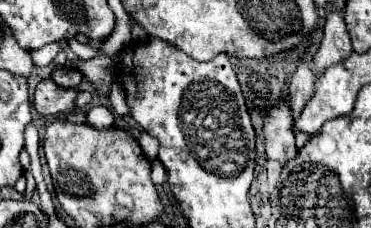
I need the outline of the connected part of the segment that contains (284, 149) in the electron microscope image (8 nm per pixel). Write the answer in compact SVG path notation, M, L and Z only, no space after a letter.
M286 101L272 107L264 123L264 139L266 139L266 157L286 165L296 157L294 129L292 129L292 111Z

